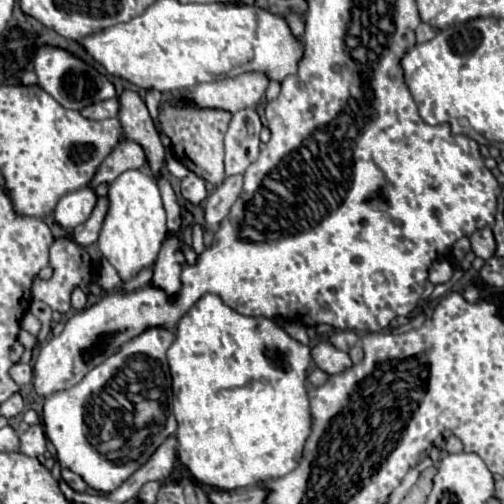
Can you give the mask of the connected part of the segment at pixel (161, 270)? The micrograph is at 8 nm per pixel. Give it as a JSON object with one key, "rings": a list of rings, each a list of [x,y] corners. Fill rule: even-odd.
{"rings":[[[182,208],[180,218],[182,218],[180,230],[170,234],[166,240],[162,240],[162,246],[154,264],[154,276],[152,276],[152,286],[162,290],[170,300],[174,300],[178,290],[182,288],[180,276],[182,276],[182,268],[186,266],[184,230],[194,224],[194,216],[186,208]]]}

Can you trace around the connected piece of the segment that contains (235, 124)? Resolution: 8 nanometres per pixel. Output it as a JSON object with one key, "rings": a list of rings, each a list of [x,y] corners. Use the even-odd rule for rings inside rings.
{"rings":[[[244,108],[232,114],[232,122],[224,136],[226,150],[226,174],[244,174],[260,154],[260,130],[262,122],[254,108]]]}

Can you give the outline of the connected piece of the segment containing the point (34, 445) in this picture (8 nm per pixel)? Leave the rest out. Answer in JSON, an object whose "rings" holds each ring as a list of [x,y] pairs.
{"rings":[[[34,424],[30,426],[22,436],[20,436],[20,452],[26,454],[26,456],[42,456],[48,448],[48,438],[44,434],[44,428],[42,424]]]}

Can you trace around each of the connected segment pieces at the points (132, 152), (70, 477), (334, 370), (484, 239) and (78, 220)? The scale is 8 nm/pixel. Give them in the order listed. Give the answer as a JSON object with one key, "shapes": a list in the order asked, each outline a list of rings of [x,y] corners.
{"shapes":[[[[124,140],[122,144],[116,146],[114,154],[110,154],[110,158],[106,158],[106,162],[102,162],[102,166],[98,168],[98,174],[94,176],[90,186],[96,188],[100,182],[108,182],[110,184],[122,172],[140,170],[144,164],[148,164],[144,148],[140,144],[136,144],[136,142],[132,142],[132,140]]],[[[64,468],[62,470],[62,478],[74,488],[74,490],[78,490],[78,492],[84,492],[84,488],[86,488],[86,482],[78,476],[78,474],[74,474],[72,470],[68,470],[68,468]]],[[[320,342],[312,348],[312,358],[318,368],[322,368],[328,374],[340,374],[342,370],[352,366],[352,360],[346,352],[334,348],[330,342]]],[[[490,228],[486,230],[478,230],[478,234],[470,236],[470,244],[472,244],[472,252],[484,260],[494,256],[496,250],[496,242],[494,242],[494,234]]],[[[90,186],[70,192],[64,198],[60,198],[60,202],[54,210],[54,220],[62,228],[72,230],[72,228],[80,226],[82,222],[86,222],[86,218],[90,218],[92,210],[96,206],[96,200],[98,200],[98,196]]]]}

